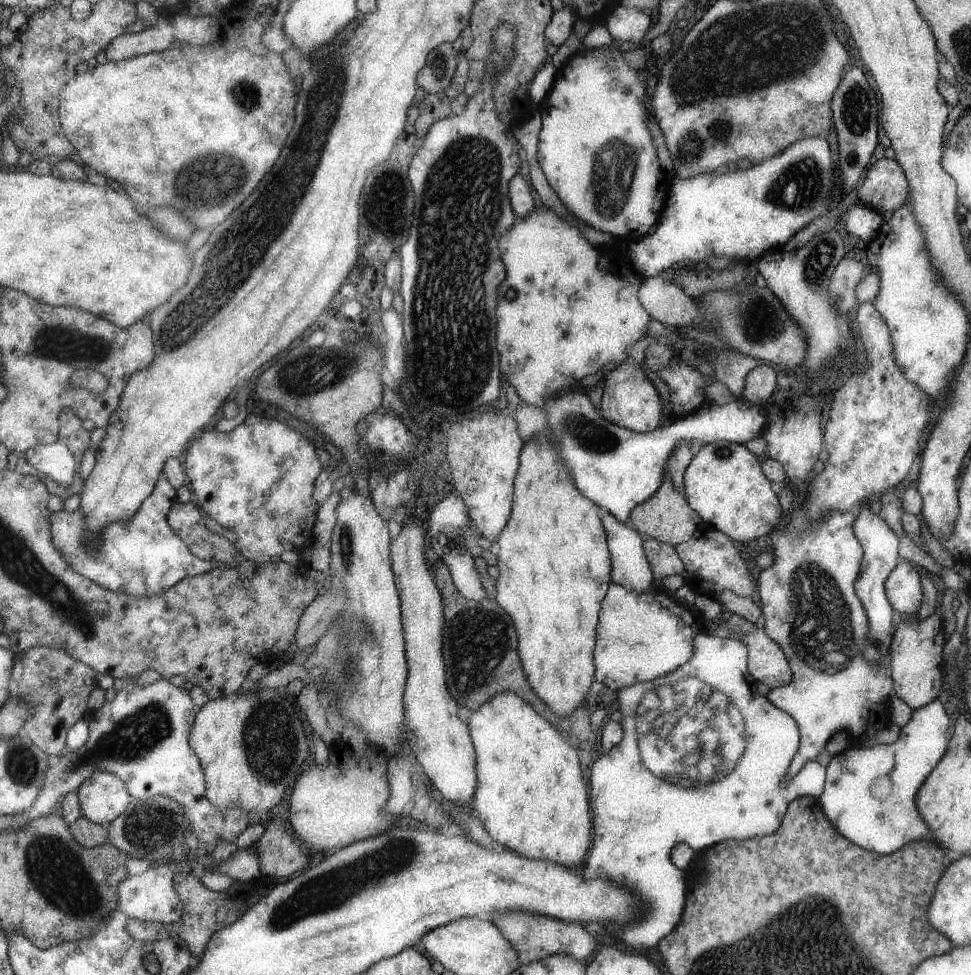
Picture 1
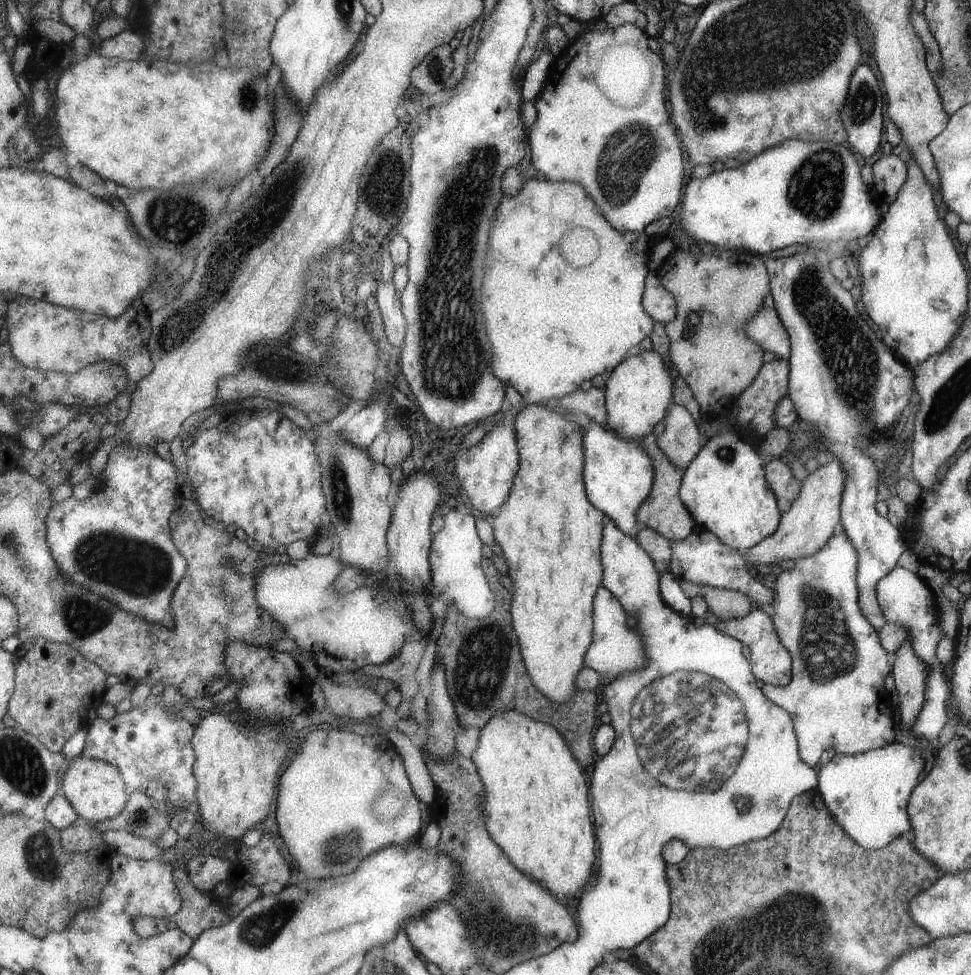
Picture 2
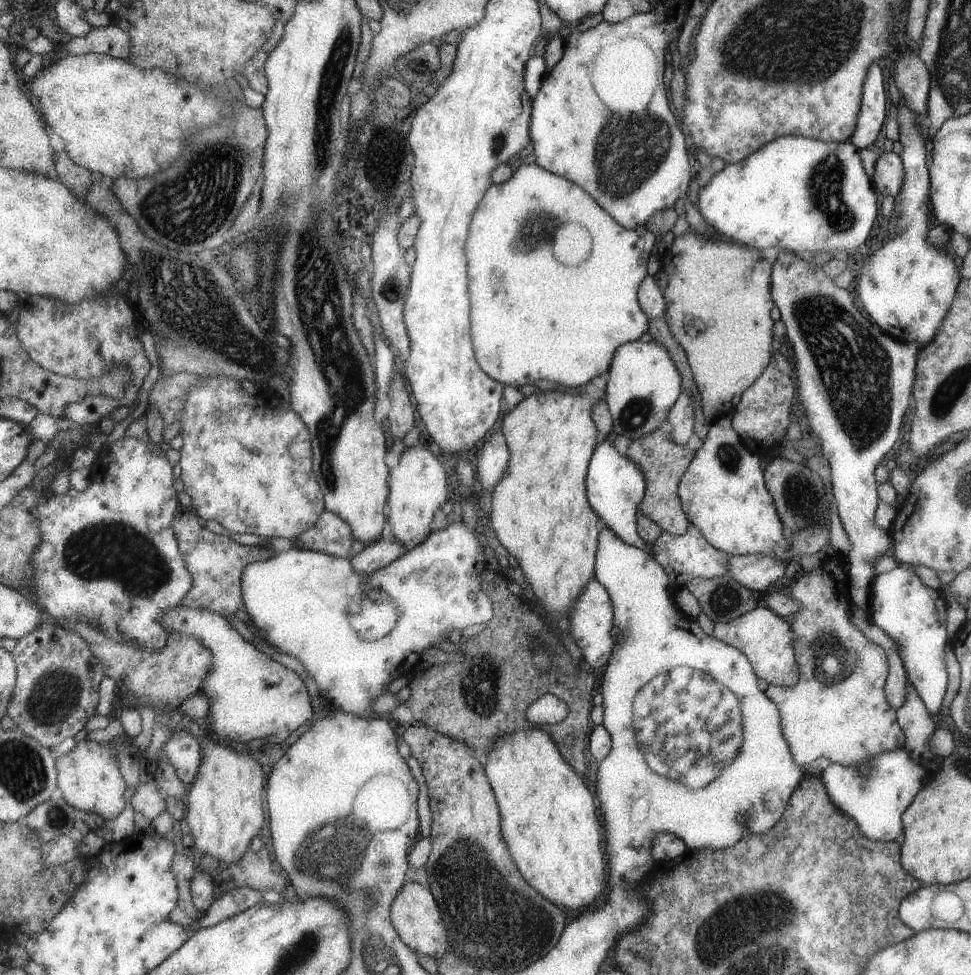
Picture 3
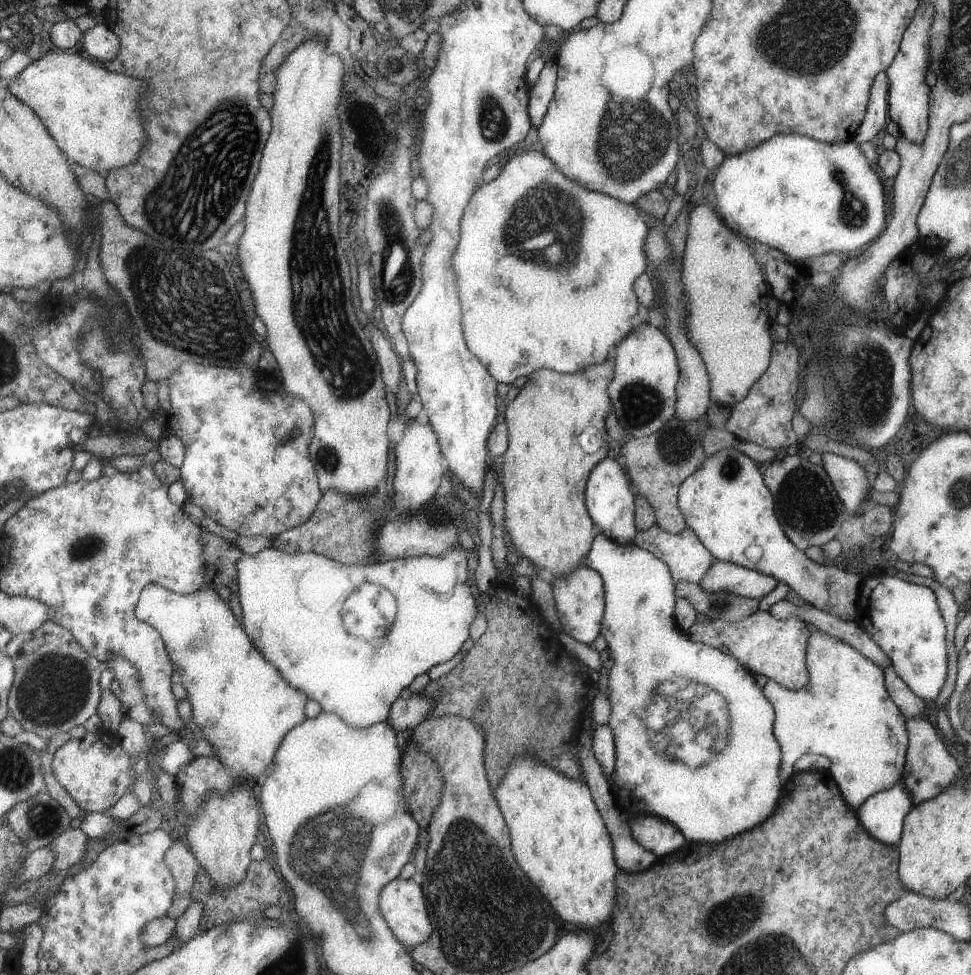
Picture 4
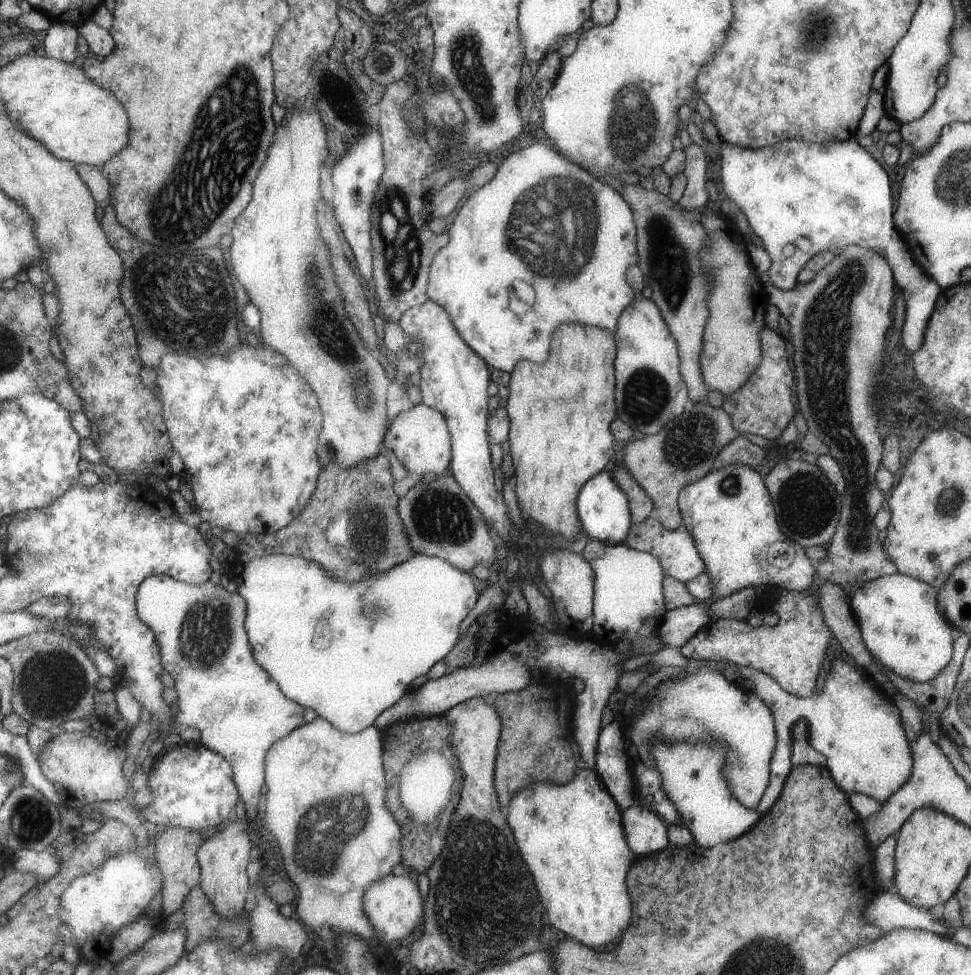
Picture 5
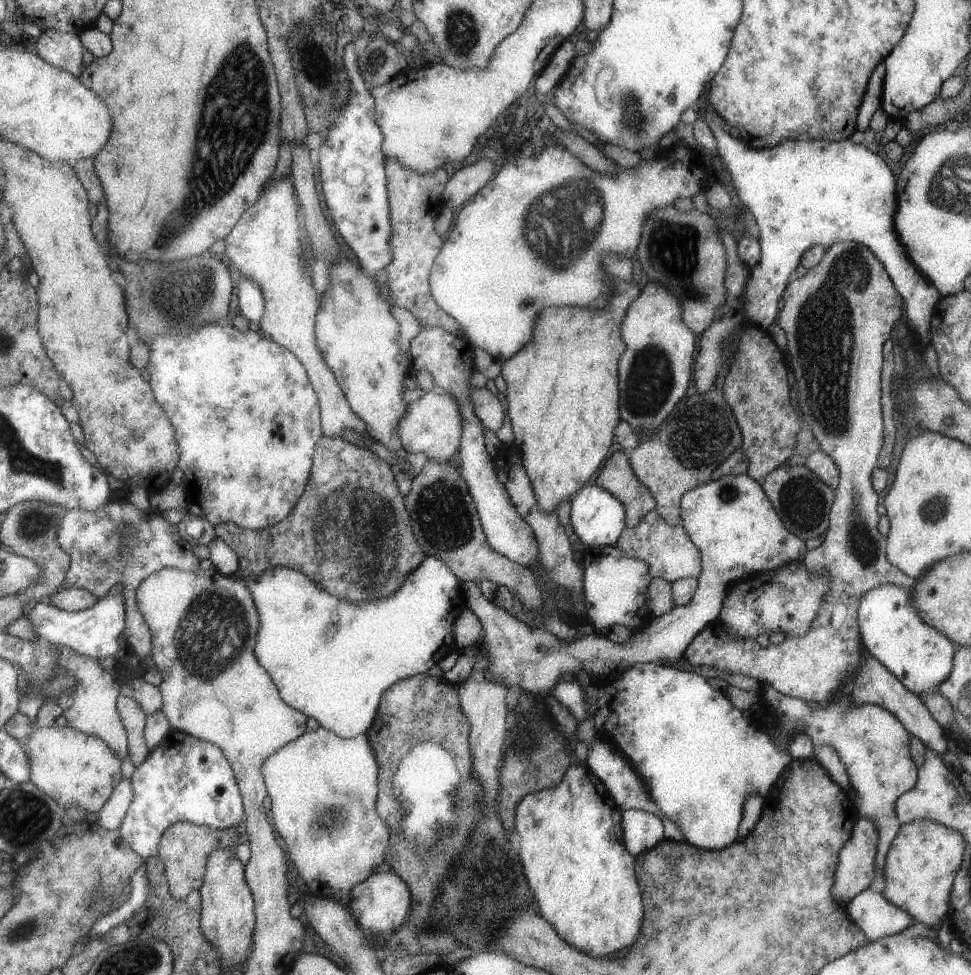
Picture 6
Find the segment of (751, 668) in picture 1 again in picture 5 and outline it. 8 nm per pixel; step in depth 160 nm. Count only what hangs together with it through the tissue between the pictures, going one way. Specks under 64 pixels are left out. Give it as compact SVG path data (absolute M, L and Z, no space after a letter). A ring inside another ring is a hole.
M783 591L773 594L771 610L778 615L775 626L760 624L752 628L745 620L718 619L700 629L679 650L687 660L733 662L738 667L768 675L788 694L810 696L817 684L817 673L832 633L822 619L821 608L813 592Z

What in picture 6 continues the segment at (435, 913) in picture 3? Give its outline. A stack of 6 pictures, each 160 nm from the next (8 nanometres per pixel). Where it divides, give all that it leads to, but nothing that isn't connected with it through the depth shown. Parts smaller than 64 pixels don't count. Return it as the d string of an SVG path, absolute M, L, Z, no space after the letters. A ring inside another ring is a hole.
M390 870L371 873L369 878L353 886L349 892L349 902L345 905L358 926L373 937L399 928L409 914L410 902L408 886Z

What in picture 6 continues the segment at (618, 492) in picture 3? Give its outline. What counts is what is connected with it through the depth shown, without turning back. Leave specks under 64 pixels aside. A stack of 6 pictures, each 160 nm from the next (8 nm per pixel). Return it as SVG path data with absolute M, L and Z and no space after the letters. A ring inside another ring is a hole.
M587 484L577 490L573 499L570 500L569 518L573 532L585 549L614 545L626 527L625 507L609 491L603 490L595 484Z

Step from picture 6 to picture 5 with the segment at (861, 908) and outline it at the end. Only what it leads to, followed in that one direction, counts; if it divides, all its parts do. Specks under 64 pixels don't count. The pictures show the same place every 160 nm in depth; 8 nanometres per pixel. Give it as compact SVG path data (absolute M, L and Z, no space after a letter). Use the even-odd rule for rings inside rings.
M891 889L877 894L867 905L864 915L871 926L877 926L883 933L895 929L910 929L942 936L941 932L945 930L939 922L929 918L927 909L913 906Z

